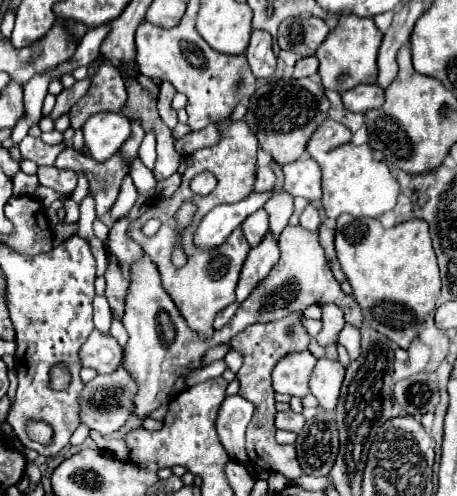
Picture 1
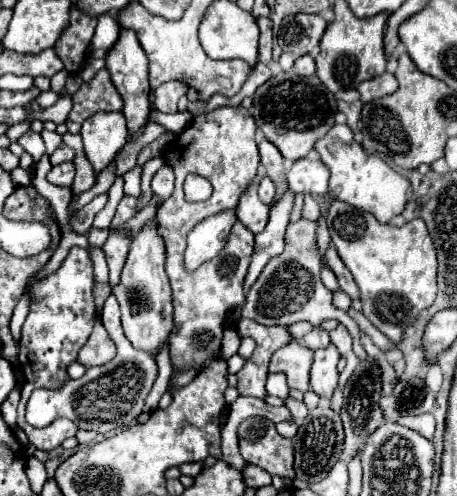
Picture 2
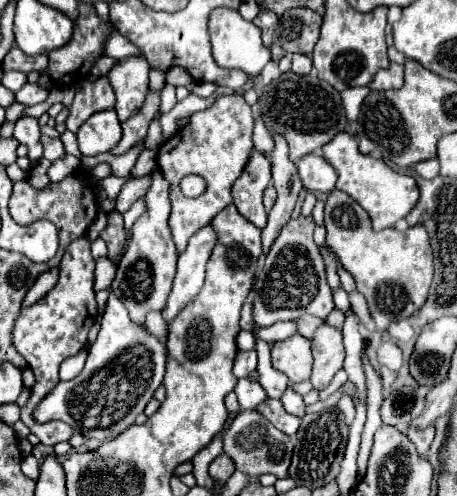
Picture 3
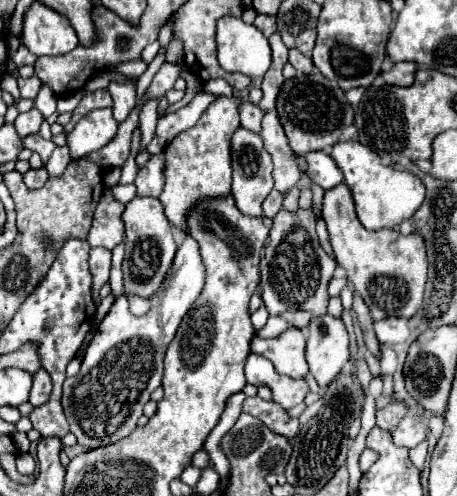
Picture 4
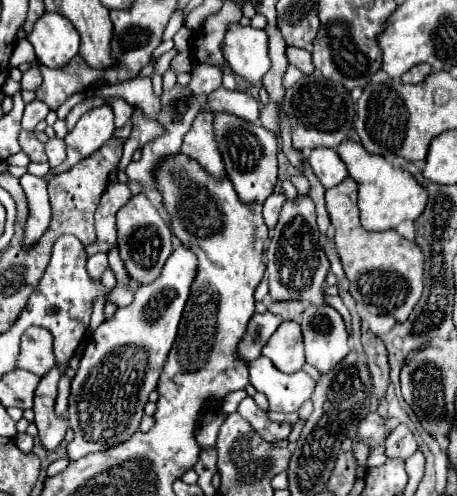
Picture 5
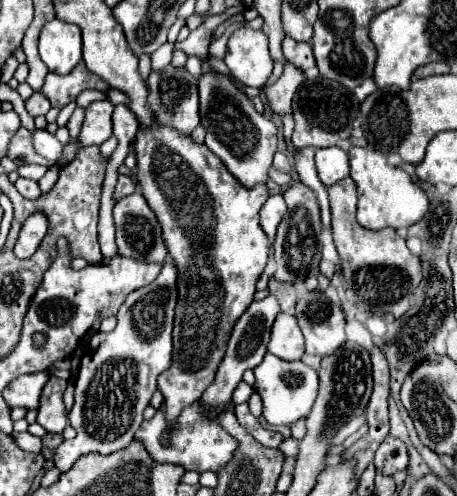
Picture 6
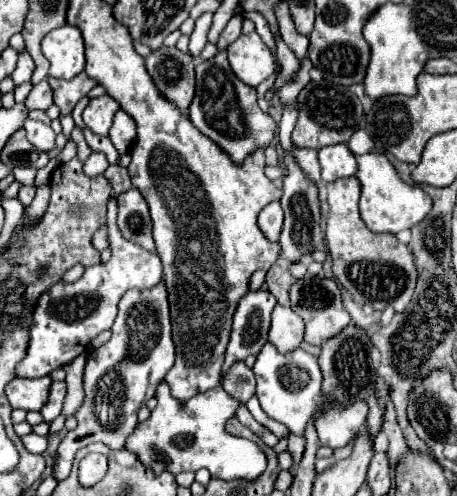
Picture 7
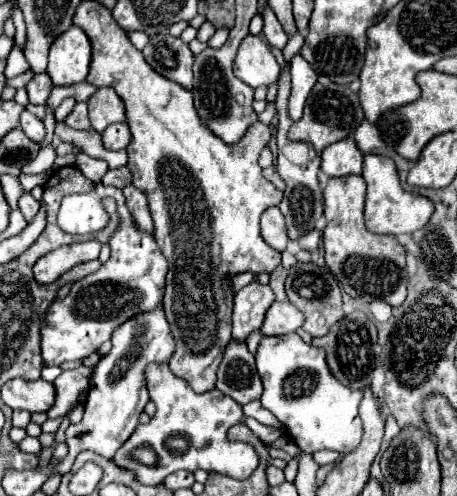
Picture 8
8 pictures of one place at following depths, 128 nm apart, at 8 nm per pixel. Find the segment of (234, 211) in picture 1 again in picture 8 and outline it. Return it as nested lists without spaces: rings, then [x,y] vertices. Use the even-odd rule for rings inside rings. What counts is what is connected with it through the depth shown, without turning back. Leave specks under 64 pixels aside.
[[[162,308],[136,314],[134,318],[126,320],[126,324],[120,324],[114,330],[112,350],[100,358],[92,372],[90,390],[84,402],[84,418],[80,424],[74,424],[66,430],[68,456],[58,464],[58,470],[62,474],[70,472],[74,458],[82,450],[94,450],[106,458],[112,458],[118,452],[118,448],[130,438],[130,434],[138,426],[138,416],[150,400],[146,392],[144,368],[154,362],[168,364],[174,350],[176,342],[170,334],[170,326]]]

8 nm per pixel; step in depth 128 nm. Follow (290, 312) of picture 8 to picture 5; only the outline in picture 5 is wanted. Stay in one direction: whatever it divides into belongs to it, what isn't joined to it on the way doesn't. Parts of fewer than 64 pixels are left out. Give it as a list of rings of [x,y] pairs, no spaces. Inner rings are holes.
[[[282,322],[262,348],[262,356],[270,358],[280,372],[298,372],[304,366],[304,344],[296,322]]]

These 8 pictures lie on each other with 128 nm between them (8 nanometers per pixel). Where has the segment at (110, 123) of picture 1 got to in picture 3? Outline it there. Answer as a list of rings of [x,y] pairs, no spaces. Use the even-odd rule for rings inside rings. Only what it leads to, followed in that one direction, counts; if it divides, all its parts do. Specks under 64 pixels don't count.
[[[102,110],[92,114],[76,132],[78,146],[84,156],[98,156],[104,152],[112,152],[112,148],[120,142],[122,128],[114,110]]]

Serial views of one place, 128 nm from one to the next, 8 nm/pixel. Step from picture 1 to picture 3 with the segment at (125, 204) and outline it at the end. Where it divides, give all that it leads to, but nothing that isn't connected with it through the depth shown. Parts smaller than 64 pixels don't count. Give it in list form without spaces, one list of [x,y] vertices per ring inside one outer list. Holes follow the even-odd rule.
[[[144,150],[144,152],[138,156],[138,160],[136,160],[130,176],[132,176],[132,178],[148,176],[148,172],[152,172],[154,168],[156,168],[156,152],[154,152],[154,150]]]

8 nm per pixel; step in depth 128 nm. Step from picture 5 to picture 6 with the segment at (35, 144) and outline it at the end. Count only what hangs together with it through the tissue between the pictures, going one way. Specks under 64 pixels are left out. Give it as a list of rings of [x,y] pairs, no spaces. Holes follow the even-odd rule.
[[[20,128],[8,148],[8,156],[16,162],[16,164],[48,164],[48,160],[44,160],[44,156],[40,156],[34,150],[32,144],[32,134],[26,128]]]

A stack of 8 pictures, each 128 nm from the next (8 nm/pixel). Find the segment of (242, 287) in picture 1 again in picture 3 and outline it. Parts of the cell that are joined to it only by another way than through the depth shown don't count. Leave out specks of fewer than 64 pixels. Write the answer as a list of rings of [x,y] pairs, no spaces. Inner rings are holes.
[[[274,134],[274,142],[276,142],[276,146],[270,156],[270,164],[272,164],[272,182],[278,192],[278,198],[268,214],[268,224],[262,230],[262,254],[264,256],[266,256],[266,252],[270,252],[272,244],[276,242],[274,238],[276,238],[276,234],[280,234],[280,228],[290,220],[298,192],[302,190],[302,182],[298,178],[296,166],[288,160],[286,140],[282,136]]]

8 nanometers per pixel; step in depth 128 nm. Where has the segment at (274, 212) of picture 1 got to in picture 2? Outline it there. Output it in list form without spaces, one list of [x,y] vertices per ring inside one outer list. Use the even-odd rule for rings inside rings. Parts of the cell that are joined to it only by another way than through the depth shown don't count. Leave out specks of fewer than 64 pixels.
[[[262,140],[260,144],[260,156],[262,156],[262,166],[266,168],[266,174],[272,178],[272,182],[276,184],[276,196],[272,200],[270,206],[274,206],[276,202],[280,202],[280,198],[284,196],[284,192],[288,190],[288,184],[286,184],[286,166],[284,166],[284,158],[280,156],[280,150]]]

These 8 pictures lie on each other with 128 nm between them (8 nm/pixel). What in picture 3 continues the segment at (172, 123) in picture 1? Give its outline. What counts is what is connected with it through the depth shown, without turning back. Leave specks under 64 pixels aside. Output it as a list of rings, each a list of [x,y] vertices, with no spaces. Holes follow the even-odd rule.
[[[166,84],[160,94],[160,114],[166,114],[168,110],[172,110],[174,104],[176,104],[176,90],[172,84]]]

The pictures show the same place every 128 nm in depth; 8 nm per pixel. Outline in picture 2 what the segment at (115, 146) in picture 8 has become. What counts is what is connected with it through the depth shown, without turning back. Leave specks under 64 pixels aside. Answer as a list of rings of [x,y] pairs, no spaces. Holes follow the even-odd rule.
[[[120,28],[120,40],[116,40],[116,48],[112,48],[112,52],[106,56],[106,68],[110,70],[112,82],[124,100],[122,114],[126,116],[128,132],[136,134],[148,122],[150,86],[148,86],[148,58],[140,48],[140,42],[136,40],[136,34],[130,28]]]

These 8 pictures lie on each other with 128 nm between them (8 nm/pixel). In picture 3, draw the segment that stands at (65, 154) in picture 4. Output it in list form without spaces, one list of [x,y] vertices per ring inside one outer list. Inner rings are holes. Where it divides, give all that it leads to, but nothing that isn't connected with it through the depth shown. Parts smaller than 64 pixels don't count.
[[[66,154],[64,158],[52,162],[52,166],[50,166],[50,170],[48,170],[48,178],[50,178],[50,180],[54,178],[52,182],[60,182],[60,180],[68,178],[72,172],[76,172],[78,166],[80,166],[80,160],[74,158],[74,156],[70,156],[70,154]]]

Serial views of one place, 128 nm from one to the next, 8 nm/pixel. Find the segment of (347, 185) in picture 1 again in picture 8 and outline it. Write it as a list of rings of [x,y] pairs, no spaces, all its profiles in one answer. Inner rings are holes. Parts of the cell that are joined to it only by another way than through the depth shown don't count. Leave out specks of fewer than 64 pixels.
[[[374,154],[364,156],[364,174],[362,174],[362,178],[368,184],[364,220],[366,220],[366,228],[370,232],[400,236],[400,234],[412,234],[412,232],[426,226],[426,222],[430,220],[430,216],[434,212],[434,204],[426,196],[406,192],[400,186],[398,172],[396,172],[396,166],[394,166],[392,158],[374,156]]]

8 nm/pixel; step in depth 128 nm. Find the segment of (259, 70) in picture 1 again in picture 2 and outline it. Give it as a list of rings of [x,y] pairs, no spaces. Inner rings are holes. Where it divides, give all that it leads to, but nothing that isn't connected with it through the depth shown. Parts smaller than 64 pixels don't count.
[[[268,18],[256,20],[260,26],[260,46],[258,46],[258,62],[268,64],[272,60],[272,22]]]

